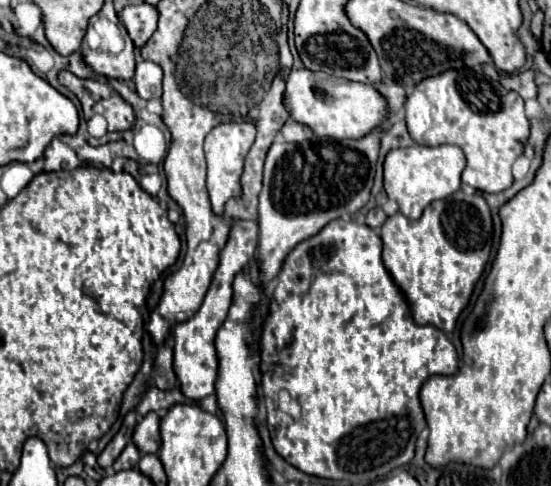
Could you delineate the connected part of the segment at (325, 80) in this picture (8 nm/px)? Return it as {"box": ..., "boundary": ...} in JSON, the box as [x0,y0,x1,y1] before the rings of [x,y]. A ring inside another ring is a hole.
{"box":[286,69,388,139],"boundary":[[[292,69],[286,79],[286,107],[294,121],[308,125],[318,137],[362,139],[386,121],[388,101],[380,91],[366,83],[348,81],[336,75],[324,75],[308,69]]]}

